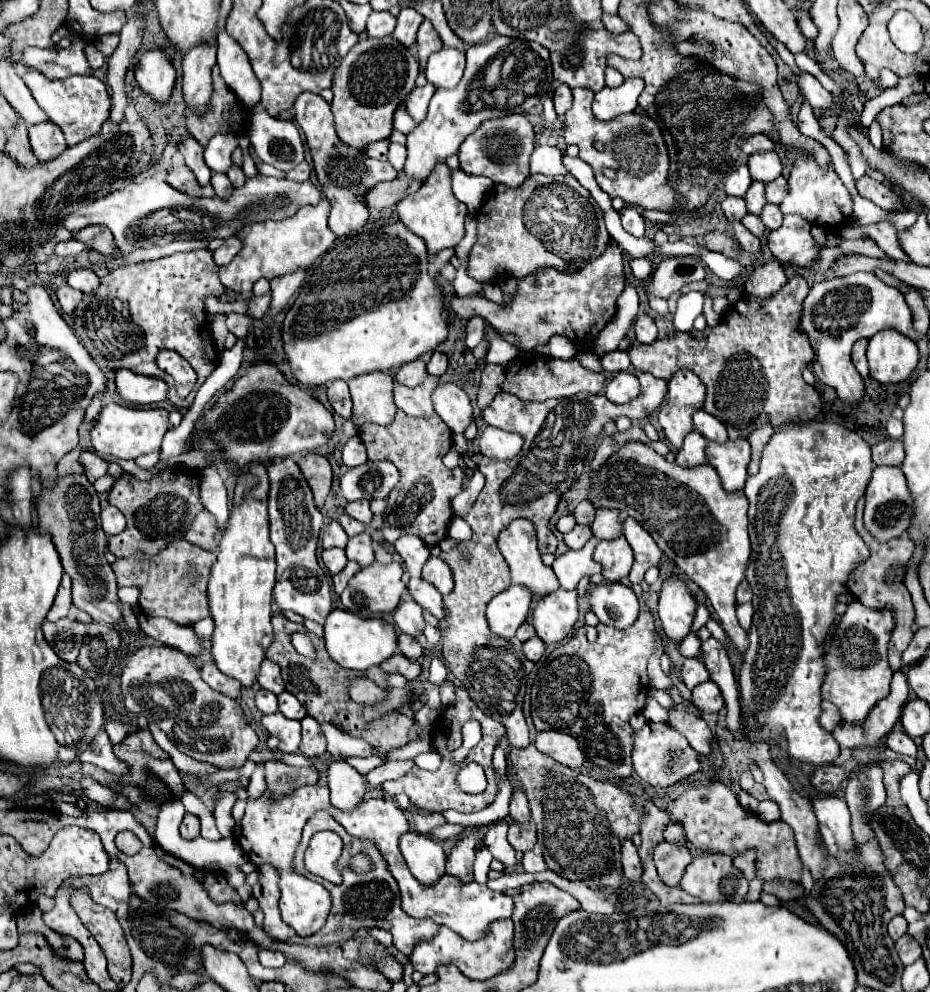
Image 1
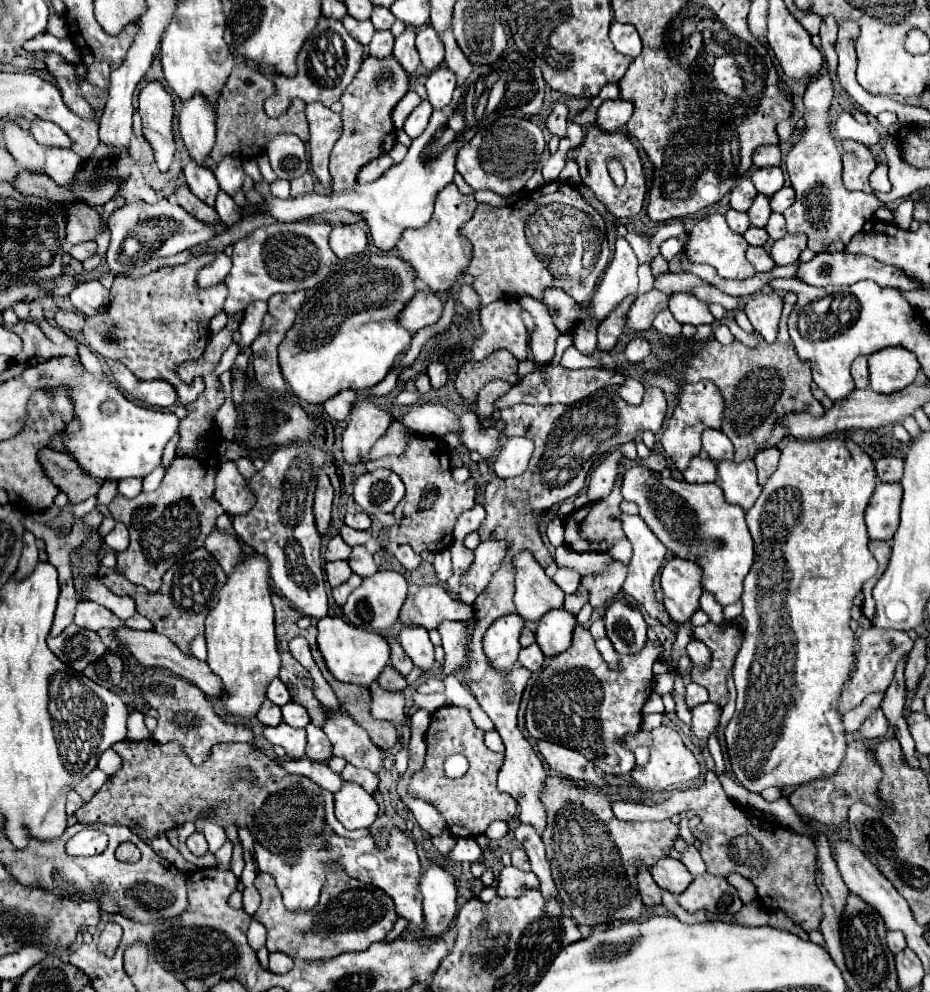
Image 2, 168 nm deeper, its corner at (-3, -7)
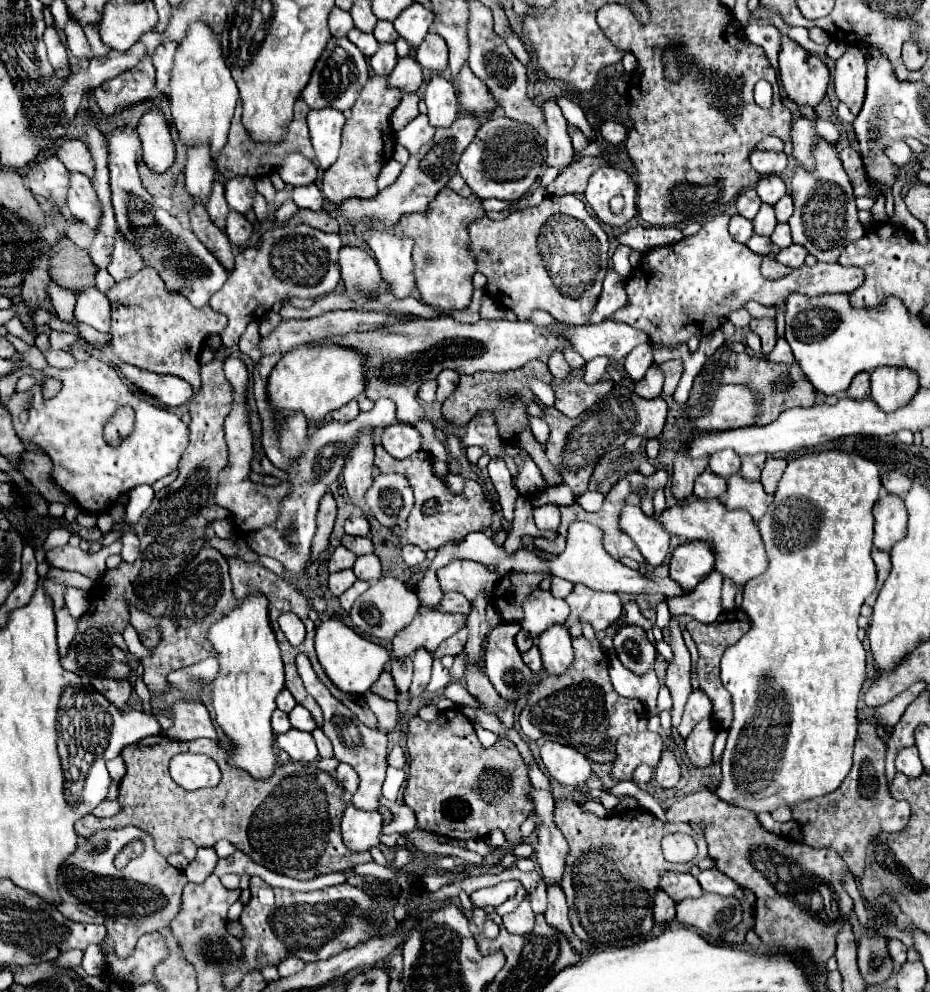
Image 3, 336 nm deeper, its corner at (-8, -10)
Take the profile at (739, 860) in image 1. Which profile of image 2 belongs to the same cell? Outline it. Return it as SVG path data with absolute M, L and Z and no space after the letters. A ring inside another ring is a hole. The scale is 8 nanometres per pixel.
M729 875L727 877L727 881L739 891L739 897L741 897L741 901L743 903L749 903L749 901L755 901L755 897L757 897L757 893L755 893L755 885L751 883L751 881L747 881L745 877L741 877L741 875Z

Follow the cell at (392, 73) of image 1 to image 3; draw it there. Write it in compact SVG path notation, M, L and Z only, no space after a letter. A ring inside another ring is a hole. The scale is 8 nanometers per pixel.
M372 74L368 78L366 86L358 94L356 104L352 106L352 116L344 126L340 156L324 172L324 178L322 178L322 192L330 202L340 204L350 196L374 198L378 194L376 176L380 168L392 158L392 152L394 152L390 116L400 104L400 98L402 98L402 92L398 92L398 88L388 86L388 76Z

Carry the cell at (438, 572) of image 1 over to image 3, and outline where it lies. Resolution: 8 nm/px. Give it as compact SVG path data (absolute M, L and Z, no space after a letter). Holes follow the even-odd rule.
M430 608L428 612L418 612L414 620L400 630L392 640L392 656L408 658L416 648L424 646L434 652L438 644L452 634L456 634L466 624L466 614L448 614L440 608Z

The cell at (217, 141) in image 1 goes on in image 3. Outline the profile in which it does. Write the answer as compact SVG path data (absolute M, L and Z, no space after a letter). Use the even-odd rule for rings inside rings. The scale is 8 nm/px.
M234 176L226 182L226 200L228 206L240 214L246 214L252 208L252 200L256 194L254 178L250 176Z

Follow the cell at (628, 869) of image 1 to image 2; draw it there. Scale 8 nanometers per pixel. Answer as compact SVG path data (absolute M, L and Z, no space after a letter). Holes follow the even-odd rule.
M639 869L639 893L643 897L643 903L653 907L653 905L659 905L661 903L661 889L657 887L657 883L653 881L649 869Z

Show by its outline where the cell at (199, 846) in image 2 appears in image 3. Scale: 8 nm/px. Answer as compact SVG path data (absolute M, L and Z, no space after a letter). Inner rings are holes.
M198 848L196 858L188 864L184 874L188 876L190 882L200 884L200 882L204 882L212 874L216 862L218 862L218 854L216 854L214 848Z

